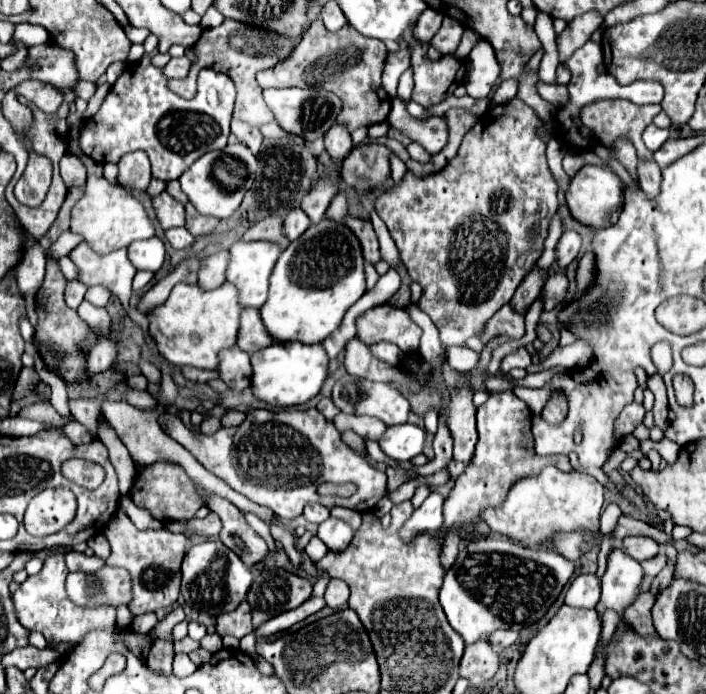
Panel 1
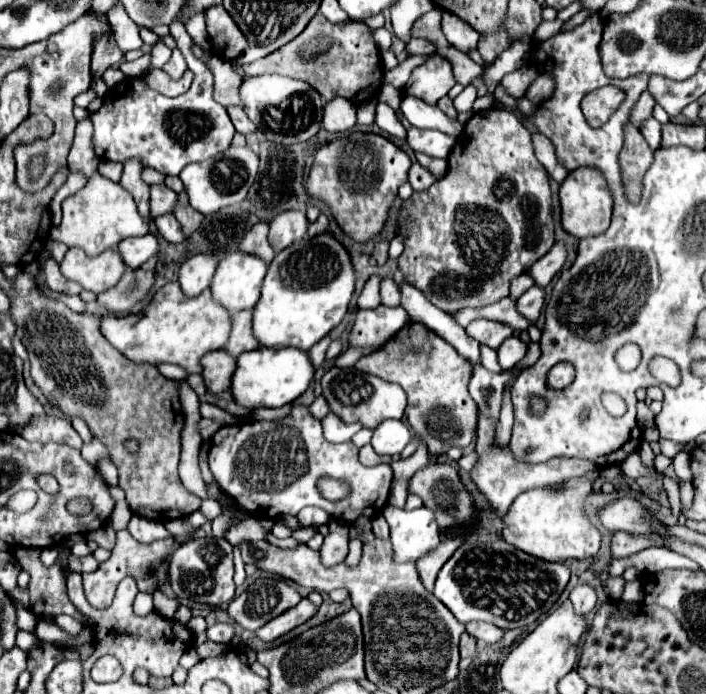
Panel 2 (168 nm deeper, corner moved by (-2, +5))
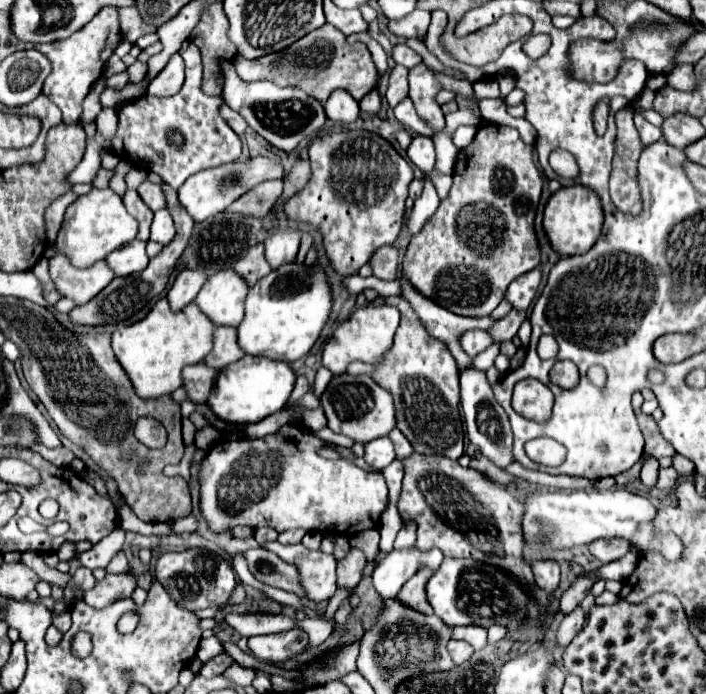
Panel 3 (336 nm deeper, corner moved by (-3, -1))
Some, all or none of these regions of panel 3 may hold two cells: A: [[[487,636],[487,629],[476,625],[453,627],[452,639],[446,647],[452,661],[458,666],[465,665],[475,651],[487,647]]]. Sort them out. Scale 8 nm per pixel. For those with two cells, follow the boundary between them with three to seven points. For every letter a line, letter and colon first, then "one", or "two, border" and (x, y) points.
A: two, border (452, 639), (466, 641), (474, 651)

